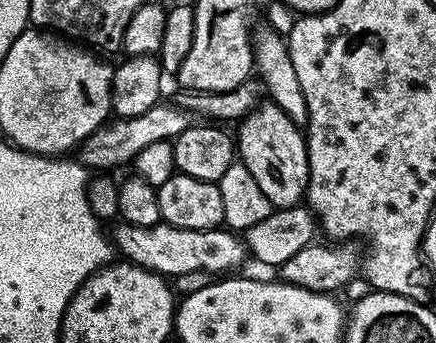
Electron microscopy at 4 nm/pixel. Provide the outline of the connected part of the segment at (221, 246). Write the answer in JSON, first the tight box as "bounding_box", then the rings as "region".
{"bounding_box":[112,221,248,280],"region":[[[119,221],[118,227],[115,228],[114,234],[112,230],[112,242],[125,261],[151,270],[153,274],[161,274],[167,279],[173,280],[184,272],[200,272],[208,273],[211,276],[226,276],[231,272],[238,272],[242,266],[242,261],[248,258],[245,241],[237,233],[231,232],[226,228],[217,230],[193,230],[192,228],[176,228],[168,223],[161,221],[155,226],[130,226],[128,223]]]}

